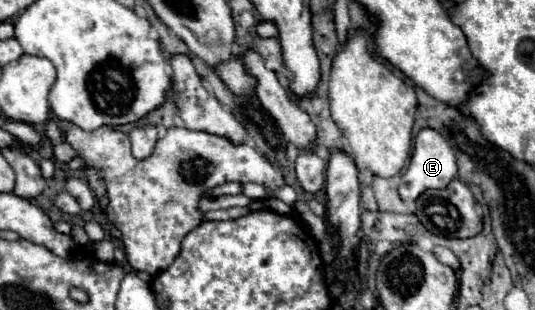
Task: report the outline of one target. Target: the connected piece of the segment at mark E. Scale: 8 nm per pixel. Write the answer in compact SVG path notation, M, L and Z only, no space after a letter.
M422 128L416 134L414 152L412 152L410 164L402 176L398 194L402 200L416 200L422 192L426 192L430 188L446 188L454 176L456 176L456 156L454 156L450 144L436 130Z

